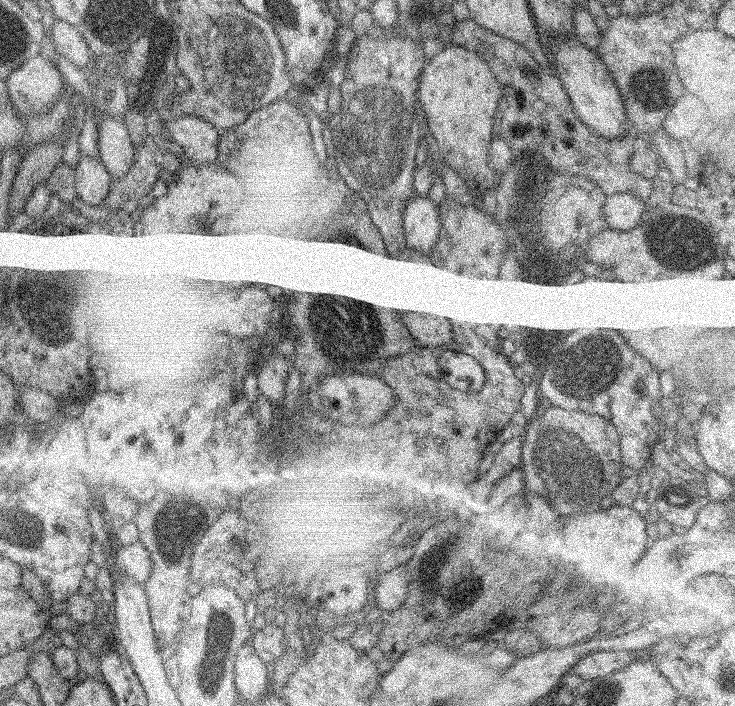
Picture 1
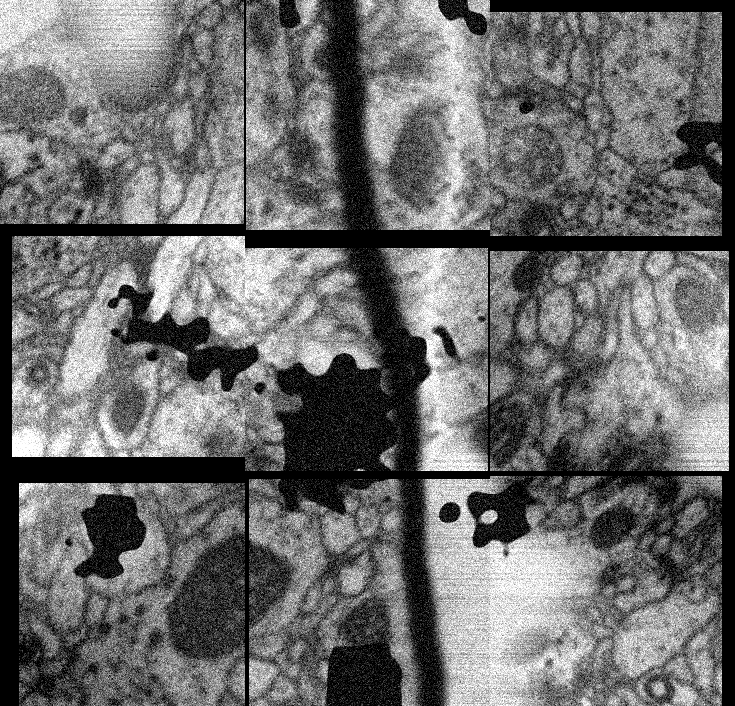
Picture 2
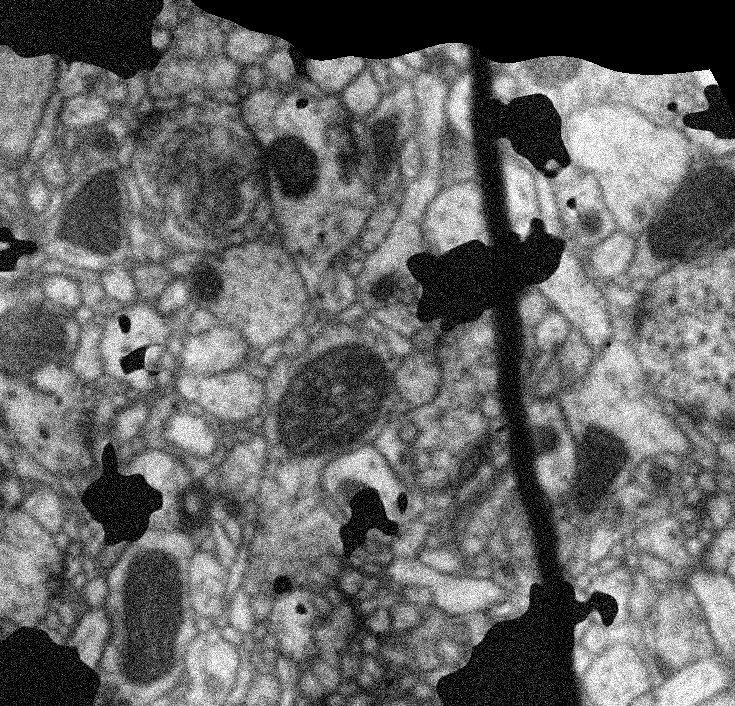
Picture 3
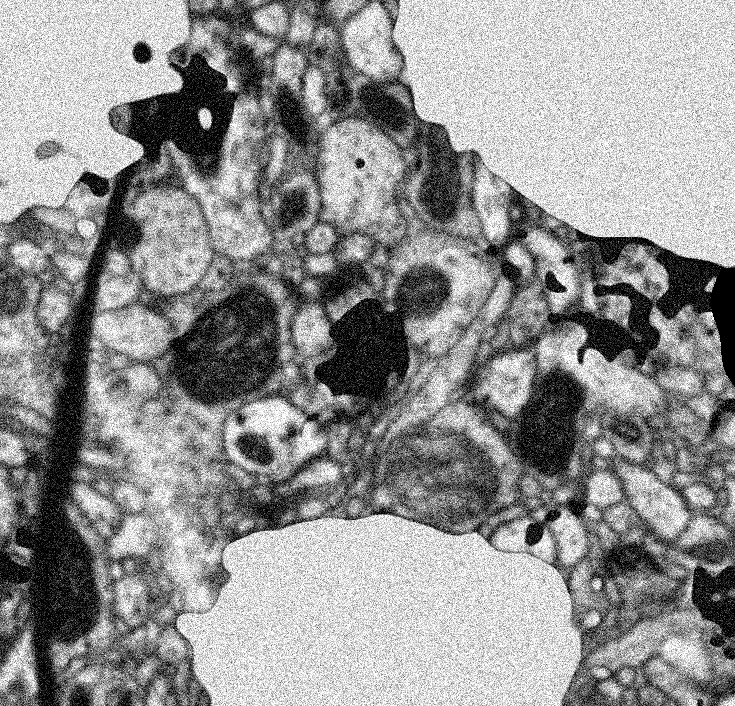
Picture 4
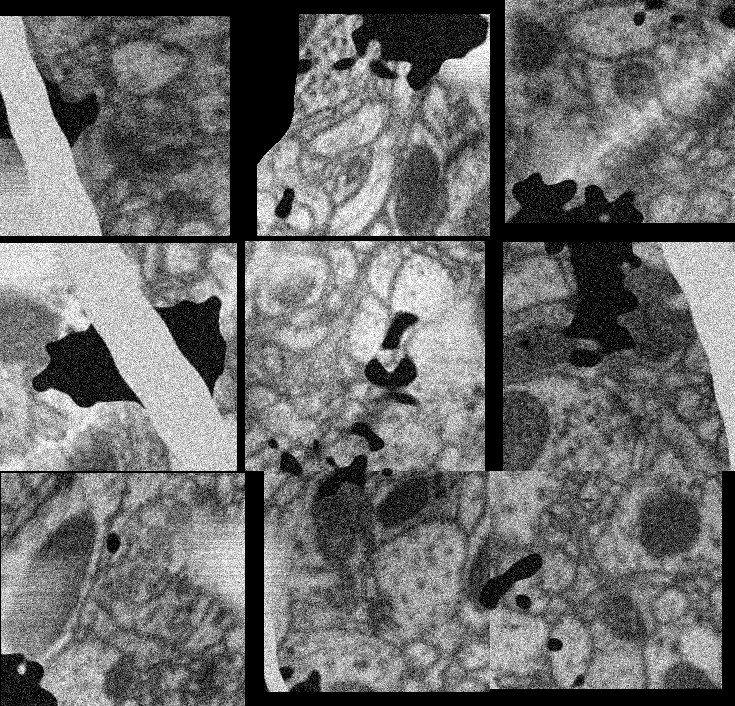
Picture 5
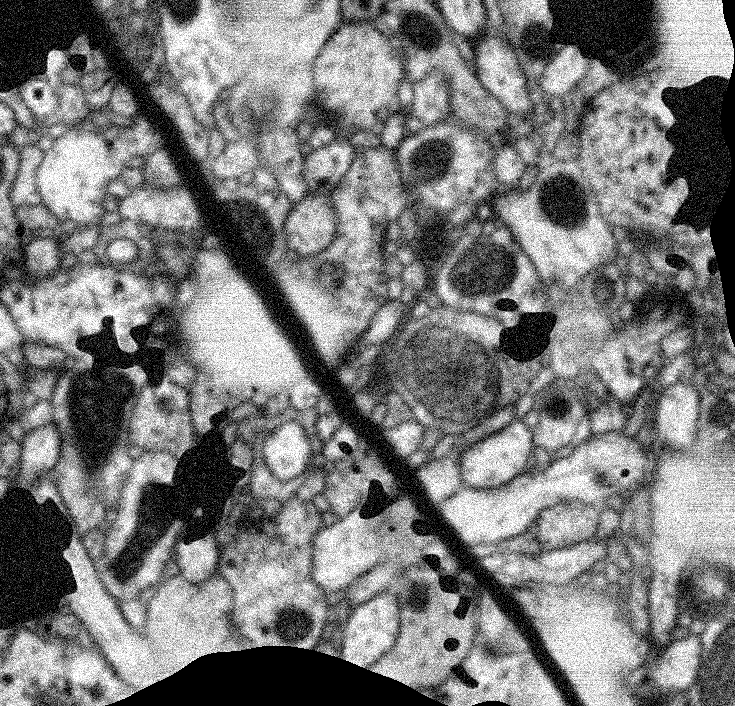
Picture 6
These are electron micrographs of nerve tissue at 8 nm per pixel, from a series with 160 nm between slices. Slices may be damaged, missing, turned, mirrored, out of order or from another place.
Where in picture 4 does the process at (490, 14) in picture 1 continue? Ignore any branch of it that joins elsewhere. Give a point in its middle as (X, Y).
(372, 43)

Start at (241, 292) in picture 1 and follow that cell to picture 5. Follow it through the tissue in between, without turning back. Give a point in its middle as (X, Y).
(608, 31)

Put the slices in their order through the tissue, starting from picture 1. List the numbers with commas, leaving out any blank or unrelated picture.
1, 6, 3, 4, 5, 2

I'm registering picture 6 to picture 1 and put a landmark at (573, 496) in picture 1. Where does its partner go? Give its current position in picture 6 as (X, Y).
(457, 409)

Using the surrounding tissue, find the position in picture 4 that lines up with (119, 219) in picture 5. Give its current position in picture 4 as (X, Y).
(350, 499)

